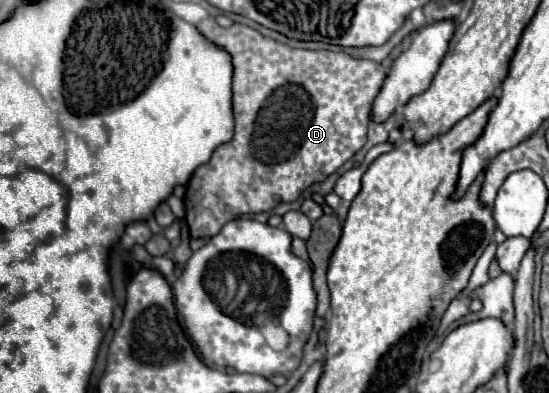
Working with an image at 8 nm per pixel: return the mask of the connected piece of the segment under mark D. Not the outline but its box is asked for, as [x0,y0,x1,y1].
[185,17,387,237]

